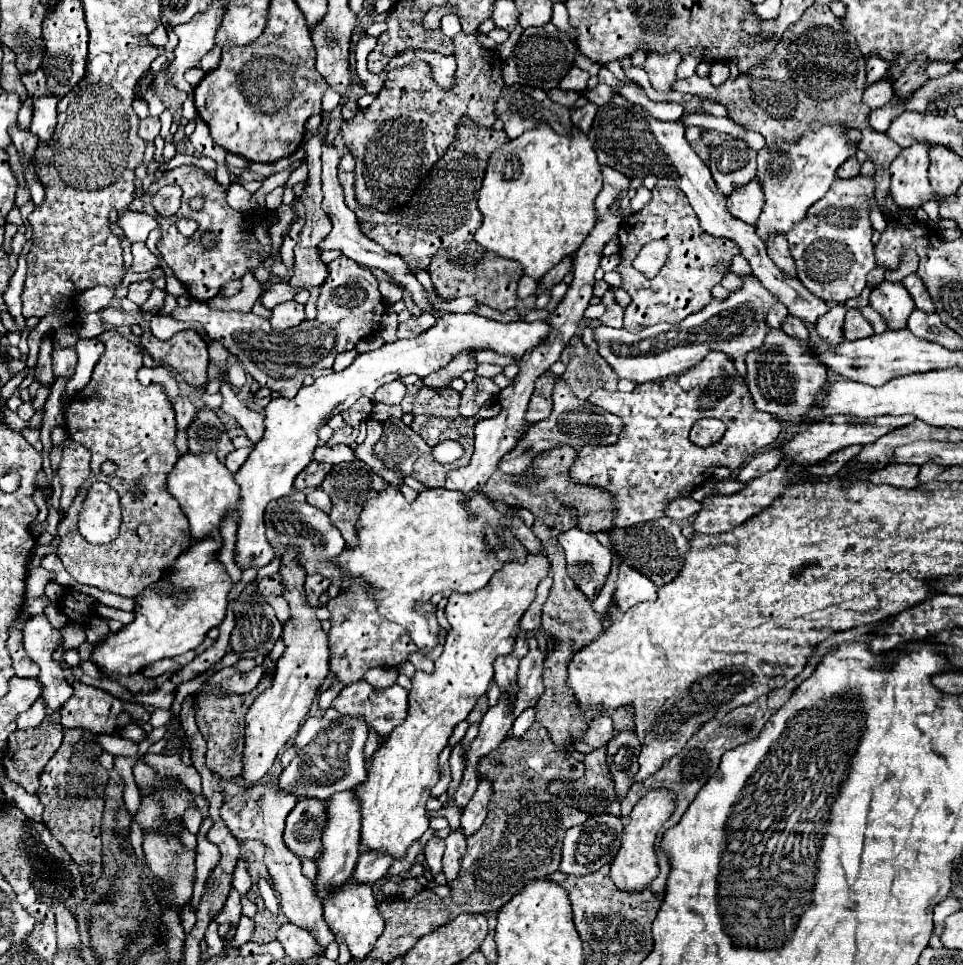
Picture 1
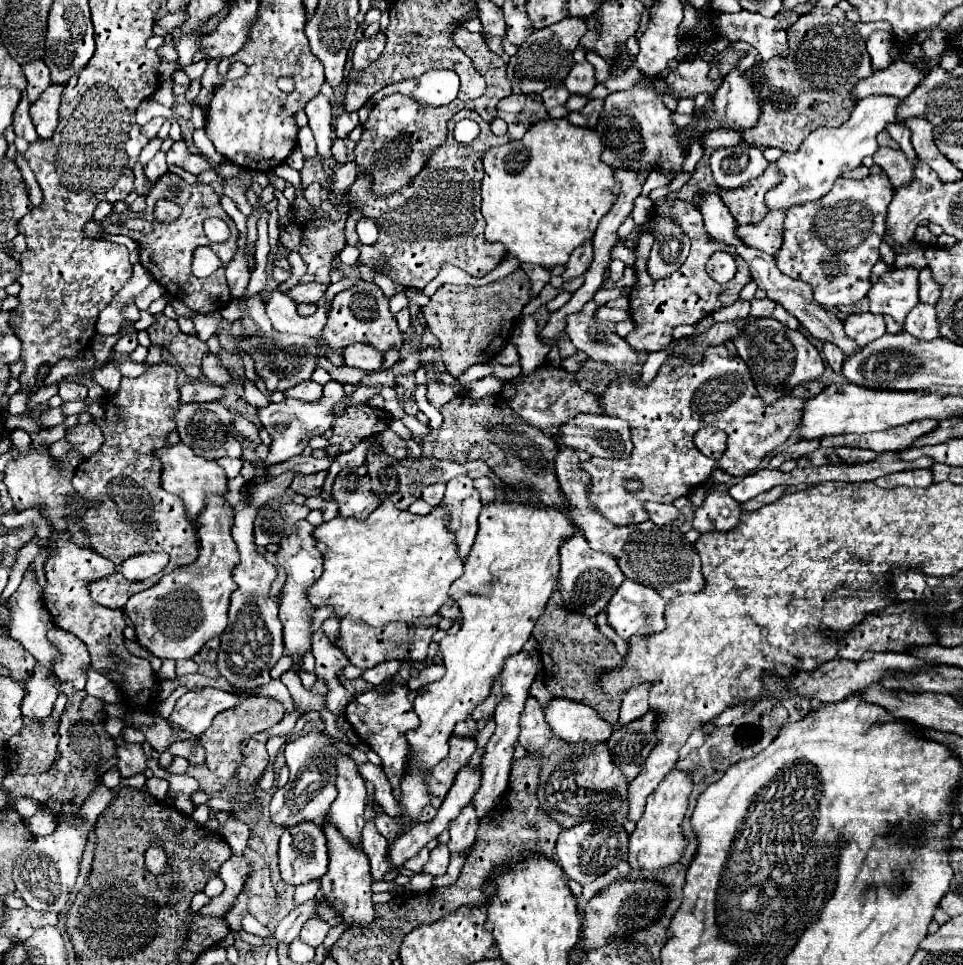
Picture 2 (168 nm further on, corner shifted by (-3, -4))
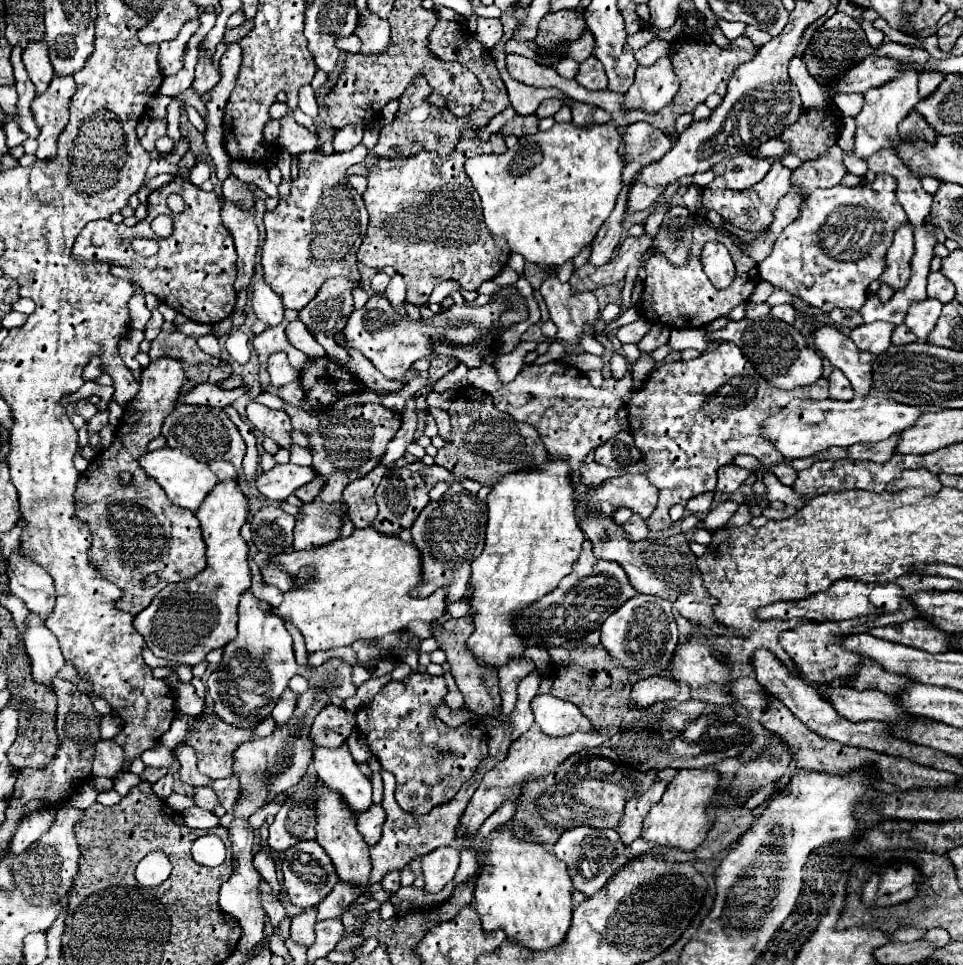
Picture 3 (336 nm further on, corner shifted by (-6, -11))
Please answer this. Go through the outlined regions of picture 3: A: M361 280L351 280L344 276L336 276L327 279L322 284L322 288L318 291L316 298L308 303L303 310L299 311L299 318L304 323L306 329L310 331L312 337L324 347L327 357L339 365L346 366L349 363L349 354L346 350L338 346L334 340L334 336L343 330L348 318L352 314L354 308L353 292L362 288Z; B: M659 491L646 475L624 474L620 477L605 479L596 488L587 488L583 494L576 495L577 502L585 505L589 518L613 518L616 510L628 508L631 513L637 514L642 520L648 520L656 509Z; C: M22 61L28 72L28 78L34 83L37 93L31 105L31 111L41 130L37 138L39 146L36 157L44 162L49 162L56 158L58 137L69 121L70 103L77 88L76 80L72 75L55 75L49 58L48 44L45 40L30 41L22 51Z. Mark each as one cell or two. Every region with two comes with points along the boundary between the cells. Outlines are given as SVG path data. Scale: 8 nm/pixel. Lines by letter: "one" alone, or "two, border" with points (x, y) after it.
A: one
B: one
C: two, border (54, 74), (47, 86), (37, 94)

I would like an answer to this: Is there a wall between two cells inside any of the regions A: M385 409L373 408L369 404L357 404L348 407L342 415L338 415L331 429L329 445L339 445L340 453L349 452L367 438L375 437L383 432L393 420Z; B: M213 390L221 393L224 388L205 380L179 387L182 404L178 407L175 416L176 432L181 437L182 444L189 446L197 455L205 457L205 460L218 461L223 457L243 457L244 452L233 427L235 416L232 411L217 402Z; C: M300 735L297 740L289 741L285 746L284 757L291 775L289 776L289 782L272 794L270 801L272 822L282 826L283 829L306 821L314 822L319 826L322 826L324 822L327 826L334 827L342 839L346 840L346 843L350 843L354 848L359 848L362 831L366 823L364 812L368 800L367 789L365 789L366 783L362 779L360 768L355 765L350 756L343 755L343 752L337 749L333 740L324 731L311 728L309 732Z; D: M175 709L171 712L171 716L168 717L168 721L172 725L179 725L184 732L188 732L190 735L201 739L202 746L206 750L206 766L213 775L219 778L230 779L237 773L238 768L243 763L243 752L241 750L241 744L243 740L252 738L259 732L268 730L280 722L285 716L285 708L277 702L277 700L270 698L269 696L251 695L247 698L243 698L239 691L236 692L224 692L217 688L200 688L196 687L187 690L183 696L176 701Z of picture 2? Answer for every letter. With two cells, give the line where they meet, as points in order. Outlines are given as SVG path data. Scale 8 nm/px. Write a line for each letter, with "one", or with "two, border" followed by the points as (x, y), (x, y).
A: one
B: two, border (215, 399), (204, 402), (182, 403)
C: two, border (342, 755), (339, 754), (335, 758), (334, 783), (337, 795), (325, 810), (323, 821)
D: two, border (244, 698), (237, 705), (221, 711), (199, 738)

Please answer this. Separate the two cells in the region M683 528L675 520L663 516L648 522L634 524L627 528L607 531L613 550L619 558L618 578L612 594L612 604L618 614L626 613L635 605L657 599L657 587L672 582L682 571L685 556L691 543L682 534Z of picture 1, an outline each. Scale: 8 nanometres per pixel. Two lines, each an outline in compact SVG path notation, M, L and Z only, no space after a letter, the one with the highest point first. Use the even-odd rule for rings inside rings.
M663 516L648 522L634 524L627 528L614 528L607 531L613 550L621 563L634 568L652 580L656 587L662 587L678 576L685 563L685 556L690 551L691 543L682 534L683 528L675 520Z
M620 562L616 587L612 594L612 604L616 606L616 612L626 613L637 604L656 599L657 587L654 582L634 568Z

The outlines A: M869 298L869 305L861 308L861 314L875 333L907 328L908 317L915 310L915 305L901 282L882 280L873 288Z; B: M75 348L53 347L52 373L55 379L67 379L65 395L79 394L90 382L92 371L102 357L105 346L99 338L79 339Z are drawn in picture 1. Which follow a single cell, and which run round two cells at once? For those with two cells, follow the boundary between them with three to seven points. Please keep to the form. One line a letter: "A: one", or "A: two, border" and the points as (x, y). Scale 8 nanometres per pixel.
A: two, border (868, 305), (873, 307), (883, 317), (888, 328)
B: two, border (75, 348), (77, 359), (74, 372), (67, 379)

